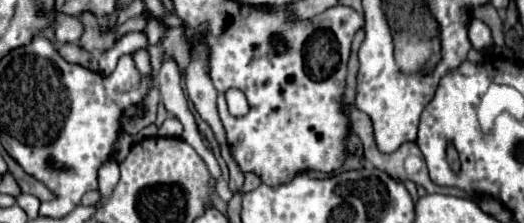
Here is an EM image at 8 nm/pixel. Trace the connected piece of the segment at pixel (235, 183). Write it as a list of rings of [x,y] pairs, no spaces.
[[[197,43],[191,51],[191,61],[185,69],[185,89],[191,101],[195,103],[199,115],[211,125],[221,150],[221,155],[229,165],[231,177],[229,177],[229,189],[239,191],[243,187],[243,171],[237,167],[230,148],[227,147],[225,129],[221,125],[219,113],[217,113],[217,91],[213,87],[213,81],[209,79],[209,47],[207,43]]]

